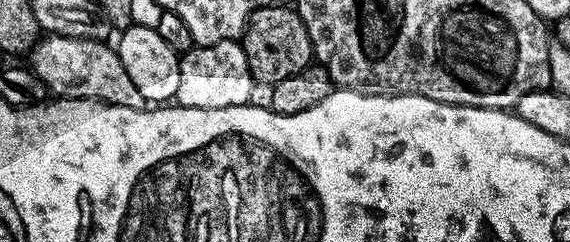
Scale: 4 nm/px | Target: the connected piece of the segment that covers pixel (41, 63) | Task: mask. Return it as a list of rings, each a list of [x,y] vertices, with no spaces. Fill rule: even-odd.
[[[61,34],[44,36],[30,51],[30,68],[48,85],[53,95],[62,98],[89,98],[95,102],[118,104],[122,108],[145,109],[146,101],[123,67],[117,51],[104,40],[67,38]]]

